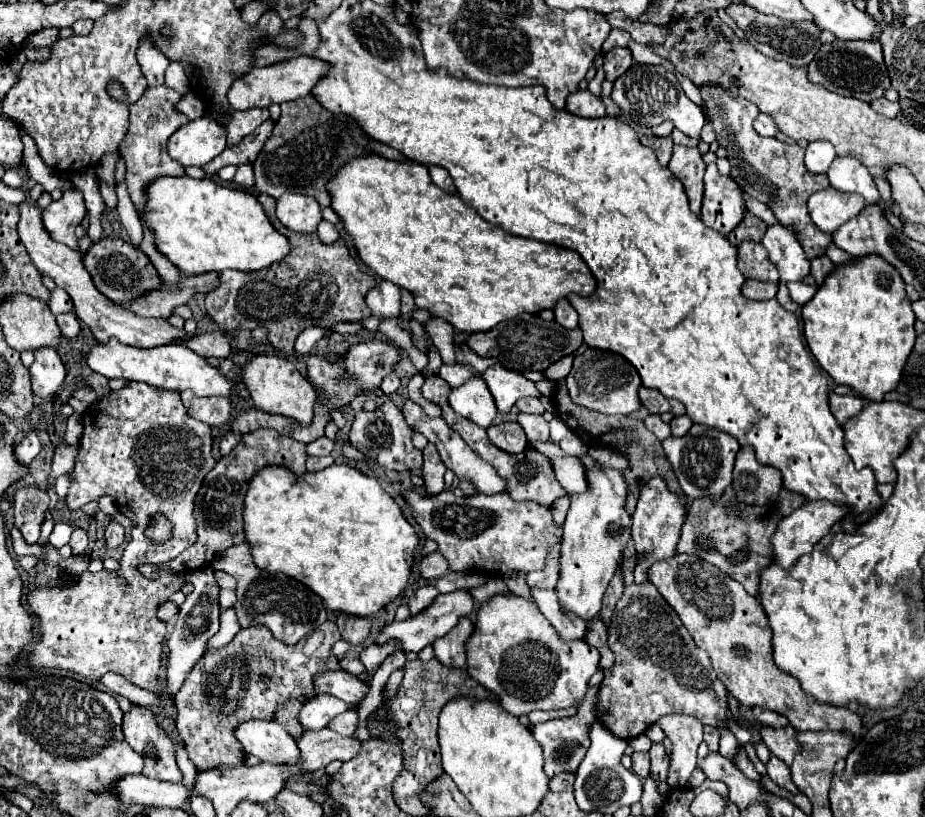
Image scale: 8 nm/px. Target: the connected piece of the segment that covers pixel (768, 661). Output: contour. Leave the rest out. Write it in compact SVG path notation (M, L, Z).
M674 555L672 559L654 563L648 569L648 579L678 613L696 645L710 655L718 677L740 705L772 709L786 715L796 731L848 729L858 733L862 729L862 721L856 713L844 707L818 703L806 691L802 691L800 683L792 675L776 667L770 643L772 633L764 609L756 597L748 595L744 587L740 587L740 583L698 555Z

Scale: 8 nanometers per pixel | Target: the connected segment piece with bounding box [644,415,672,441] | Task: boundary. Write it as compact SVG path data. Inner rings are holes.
M648 415L648 417L644 419L644 425L646 425L660 441L672 435L672 433L670 433L670 425L664 423L664 421L660 419L660 415Z

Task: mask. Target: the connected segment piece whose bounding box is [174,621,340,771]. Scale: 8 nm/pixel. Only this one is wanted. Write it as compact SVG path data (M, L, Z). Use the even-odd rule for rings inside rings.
M326 621L322 623L322 633L322 647L314 653L304 653L304 643L286 645L272 639L266 627L250 627L242 629L226 647L202 655L174 701L178 709L176 729L198 771L242 765L244 751L234 737L238 723L246 719L272 721L278 705L290 699L300 699L304 703L314 697L314 675L340 669L332 653L332 645L340 639L340 631L332 621Z

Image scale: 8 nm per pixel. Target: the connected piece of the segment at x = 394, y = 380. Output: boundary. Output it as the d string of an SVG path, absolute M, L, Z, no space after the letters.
M390 373L388 377L384 377L384 381L380 385L380 389L384 391L384 395L388 395L388 397L392 397L394 393L398 393L398 387L400 387L400 379L398 379L396 373Z

